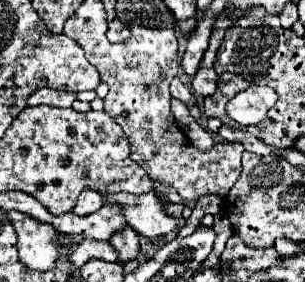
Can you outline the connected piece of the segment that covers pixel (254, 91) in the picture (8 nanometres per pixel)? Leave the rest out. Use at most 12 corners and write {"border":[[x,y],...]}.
{"border":[[268,86],[236,94],[226,112],[241,126],[255,125],[276,104]]}

